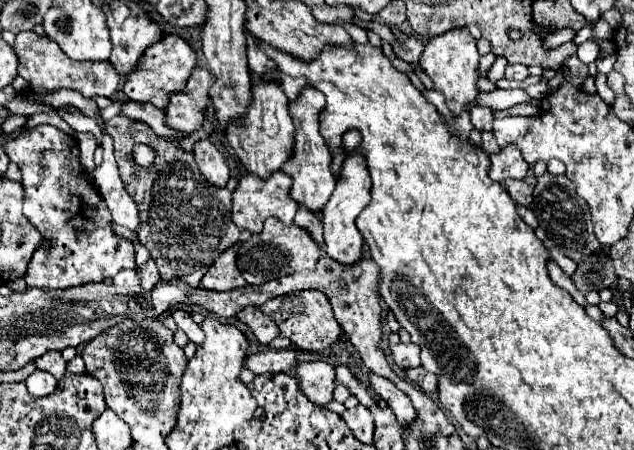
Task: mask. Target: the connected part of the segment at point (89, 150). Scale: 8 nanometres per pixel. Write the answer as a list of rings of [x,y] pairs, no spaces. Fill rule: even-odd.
[[[77,133],[75,135],[77,143],[79,143],[79,149],[81,149],[81,163],[87,171],[93,171],[95,169],[95,163],[93,163],[93,153],[97,149],[97,141],[95,141],[95,135],[91,133]]]

